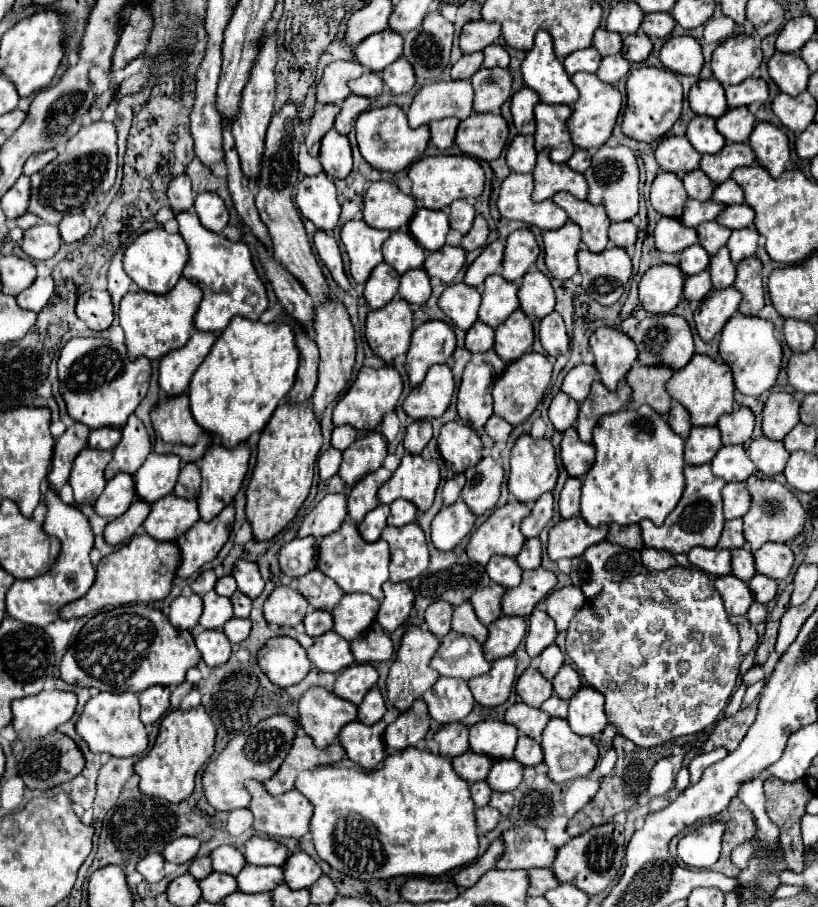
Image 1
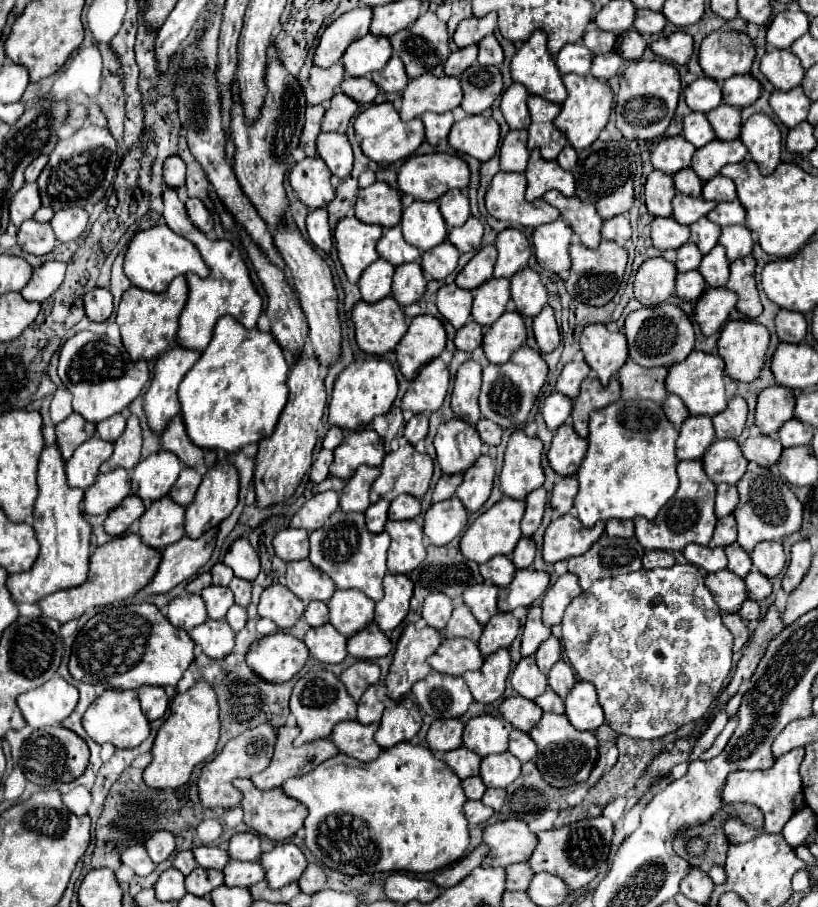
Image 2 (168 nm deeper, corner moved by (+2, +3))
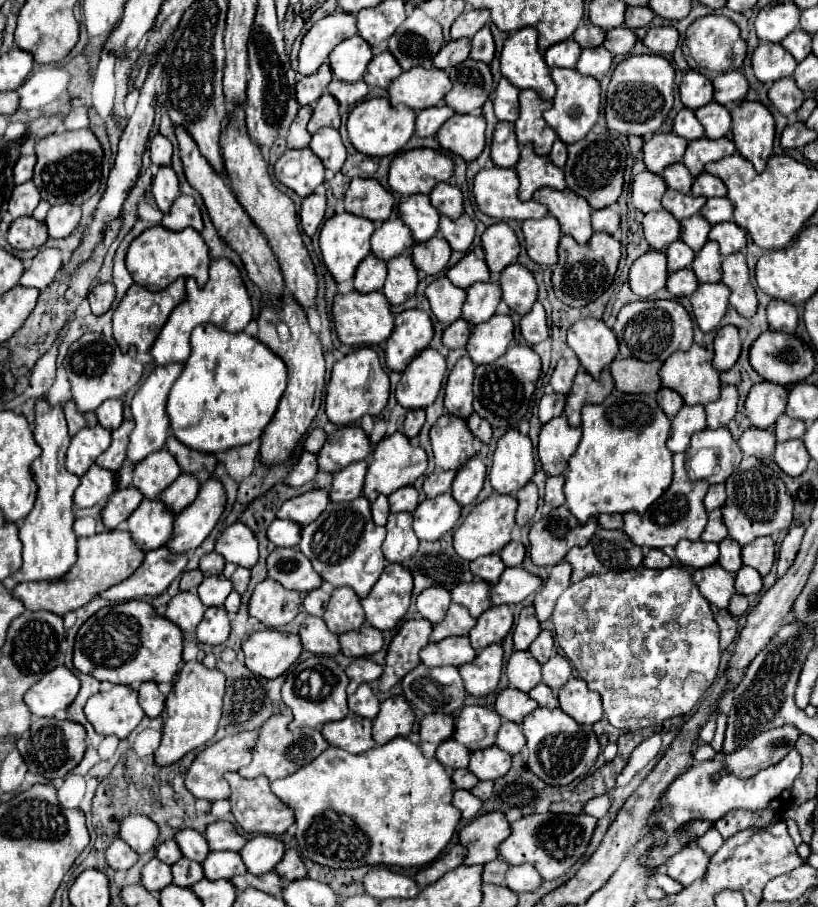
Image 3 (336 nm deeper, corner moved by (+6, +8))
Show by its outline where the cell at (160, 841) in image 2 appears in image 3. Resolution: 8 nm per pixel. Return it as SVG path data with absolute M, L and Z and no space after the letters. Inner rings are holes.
M126 816L120 822L120 832L118 836L138 854L144 854L148 850L152 850L158 842L158 826L146 818L146 816Z

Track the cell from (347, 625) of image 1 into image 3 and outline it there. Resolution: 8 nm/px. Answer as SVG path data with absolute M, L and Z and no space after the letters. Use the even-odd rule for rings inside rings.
M348 586L336 588L324 612L324 622L330 632L344 634L350 630L358 630L364 622L364 610L356 592Z

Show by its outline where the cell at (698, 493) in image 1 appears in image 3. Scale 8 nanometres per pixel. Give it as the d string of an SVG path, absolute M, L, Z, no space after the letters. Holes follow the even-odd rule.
M674 454L674 480L670 488L644 512L626 512L624 514L624 532L634 540L638 546L648 546L648 548L666 548L666 546L676 546L682 538L686 540L700 540L700 534L706 526L708 514L704 510L704 496L706 496L708 484L702 482L692 482L686 476L684 470L684 456Z

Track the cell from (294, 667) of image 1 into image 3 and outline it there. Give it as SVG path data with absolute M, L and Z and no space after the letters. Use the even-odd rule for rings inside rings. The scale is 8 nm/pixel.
M262 630L250 634L244 640L242 652L244 652L244 664L250 672L272 680L284 674L298 660L302 644L296 634Z

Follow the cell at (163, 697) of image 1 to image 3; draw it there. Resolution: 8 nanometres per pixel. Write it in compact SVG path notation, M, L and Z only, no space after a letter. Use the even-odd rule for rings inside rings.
M144 682L140 686L140 706L150 718L158 718L160 712L164 710L164 696L160 694L158 686L154 682Z

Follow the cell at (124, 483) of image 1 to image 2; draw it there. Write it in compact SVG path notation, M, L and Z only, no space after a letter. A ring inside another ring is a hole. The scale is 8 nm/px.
M114 469L110 473L104 473L98 477L98 481L86 489L84 493L84 511L88 515L102 515L116 509L128 495L130 489L130 477L126 469Z

